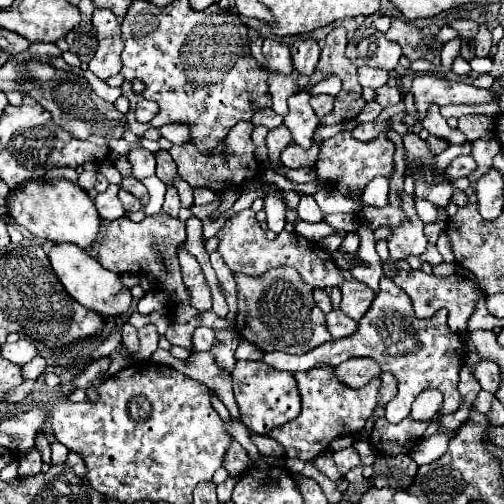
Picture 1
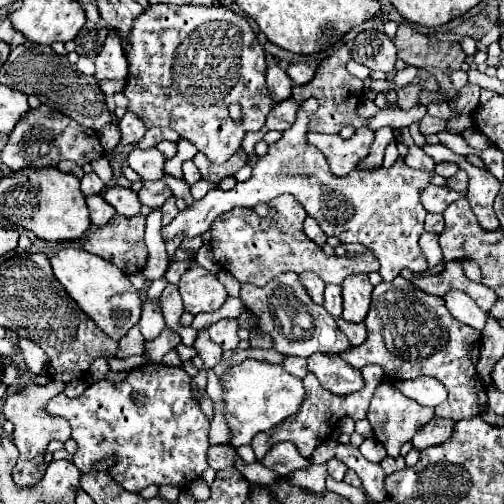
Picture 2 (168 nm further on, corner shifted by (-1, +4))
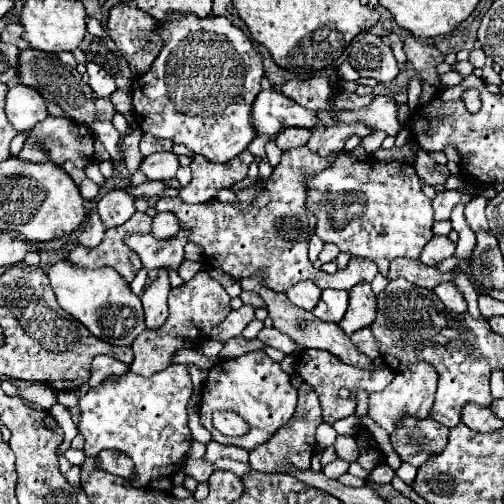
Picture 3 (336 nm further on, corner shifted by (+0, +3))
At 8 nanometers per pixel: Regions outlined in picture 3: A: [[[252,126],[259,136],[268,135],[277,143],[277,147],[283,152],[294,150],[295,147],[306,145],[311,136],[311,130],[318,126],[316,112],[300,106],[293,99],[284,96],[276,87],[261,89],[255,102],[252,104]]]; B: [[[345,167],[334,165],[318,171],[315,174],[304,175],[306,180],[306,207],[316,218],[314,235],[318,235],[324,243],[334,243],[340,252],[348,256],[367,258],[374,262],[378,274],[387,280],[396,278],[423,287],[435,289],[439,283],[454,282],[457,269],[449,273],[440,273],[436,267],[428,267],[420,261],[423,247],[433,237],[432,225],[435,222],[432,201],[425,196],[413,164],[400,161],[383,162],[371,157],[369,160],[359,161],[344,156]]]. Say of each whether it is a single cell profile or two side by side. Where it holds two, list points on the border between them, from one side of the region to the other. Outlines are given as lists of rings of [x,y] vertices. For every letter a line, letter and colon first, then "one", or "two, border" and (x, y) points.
A: two, border (310, 130), (304, 126), (287, 126), (273, 139)
B: two, border (419, 260), (405, 256), (396, 257), (389, 264), (386, 277)

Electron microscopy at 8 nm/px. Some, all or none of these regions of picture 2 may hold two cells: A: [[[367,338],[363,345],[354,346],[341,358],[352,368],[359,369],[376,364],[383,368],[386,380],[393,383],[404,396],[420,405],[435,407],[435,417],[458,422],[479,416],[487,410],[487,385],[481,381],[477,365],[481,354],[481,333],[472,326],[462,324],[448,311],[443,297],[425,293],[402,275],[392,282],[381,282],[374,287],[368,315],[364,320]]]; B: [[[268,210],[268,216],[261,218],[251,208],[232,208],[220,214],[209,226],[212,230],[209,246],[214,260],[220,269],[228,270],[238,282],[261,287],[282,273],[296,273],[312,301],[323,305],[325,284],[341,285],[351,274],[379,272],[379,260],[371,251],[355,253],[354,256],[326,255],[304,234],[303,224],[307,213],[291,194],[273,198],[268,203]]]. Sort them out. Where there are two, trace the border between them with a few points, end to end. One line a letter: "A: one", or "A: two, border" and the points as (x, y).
A: two, border (392, 382), (421, 374), (433, 376), (447, 392), (446, 397), (434, 406)
B: two, border (299, 275), (303, 271), (311, 270), (325, 283)

